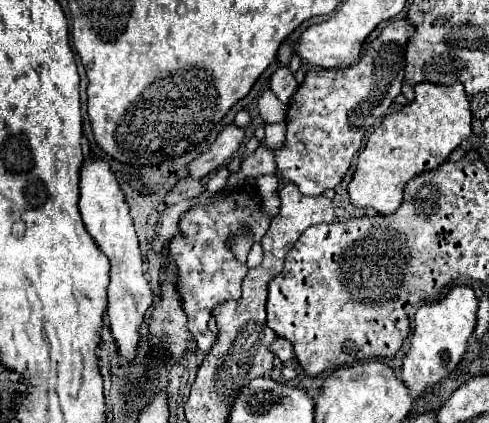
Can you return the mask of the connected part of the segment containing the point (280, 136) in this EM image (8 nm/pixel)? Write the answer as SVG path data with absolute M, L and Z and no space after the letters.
M280 122L280 124L266 124L264 146L268 150L276 150L278 146L282 146L284 138L286 138L286 126L284 126L284 122Z

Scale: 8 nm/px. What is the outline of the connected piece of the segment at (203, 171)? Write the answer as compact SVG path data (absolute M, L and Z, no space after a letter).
M226 126L218 136L216 140L208 146L206 152L202 152L198 158L194 158L188 166L186 166L186 172L190 178L194 180L200 180L204 178L206 174L214 172L216 168L220 168L224 162L230 160L230 156L240 148L240 142L244 138L244 130L242 128L236 128L236 126Z

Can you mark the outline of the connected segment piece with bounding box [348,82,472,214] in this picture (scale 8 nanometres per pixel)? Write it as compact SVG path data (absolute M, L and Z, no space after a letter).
M418 84L414 102L400 112L392 112L370 134L364 150L356 160L354 176L348 184L348 194L354 206L374 208L380 214L392 214L402 204L402 190L414 176L438 168L448 156L472 136L472 112L464 86Z

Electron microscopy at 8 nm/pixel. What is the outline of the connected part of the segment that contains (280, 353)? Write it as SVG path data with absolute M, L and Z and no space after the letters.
M278 338L278 340L272 344L272 352L274 352L282 362L290 362L290 360L296 358L292 342L288 342L286 338Z

